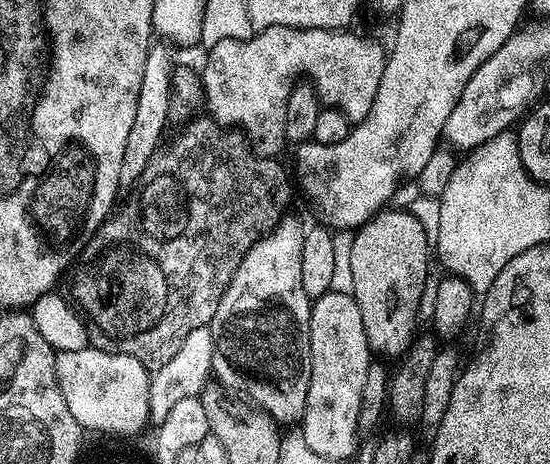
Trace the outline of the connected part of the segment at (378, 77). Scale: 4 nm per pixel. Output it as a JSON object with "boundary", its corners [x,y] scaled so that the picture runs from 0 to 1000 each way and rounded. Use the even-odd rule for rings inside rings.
{"boundary":[[[502,52],[484,54],[482,63],[469,65],[460,80],[449,86],[405,86],[391,99],[378,101],[373,125],[373,144],[364,144],[365,188],[373,194],[369,213],[371,226],[380,226],[378,244],[393,254],[396,263],[420,269],[436,280],[447,297],[453,300],[453,313],[460,317],[460,325],[480,341],[493,341],[509,334],[509,323],[522,315],[518,293],[518,269],[522,267],[522,216],[529,207],[533,188],[540,181],[547,162],[558,162],[560,170],[576,188],[576,207],[584,213],[593,231],[622,237],[635,252],[636,265],[647,267],[656,263],[667,250],[667,241],[675,241],[675,228],[682,224],[682,211],[689,198],[691,175],[696,172],[700,155],[700,129],[704,123],[702,101],[693,101],[689,93],[676,91],[671,82],[662,82],[656,73],[635,73],[633,63],[625,65],[589,65],[587,60],[558,60],[545,65],[535,56],[505,56]]]}

